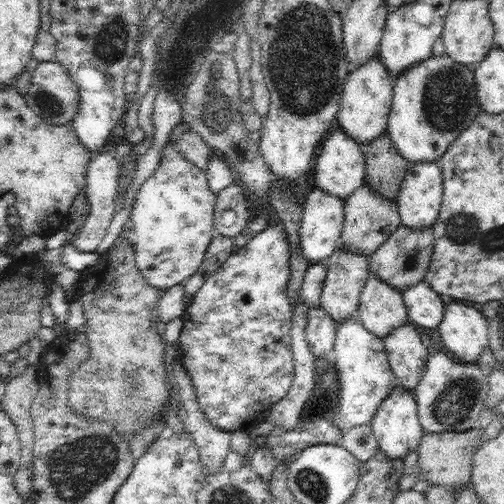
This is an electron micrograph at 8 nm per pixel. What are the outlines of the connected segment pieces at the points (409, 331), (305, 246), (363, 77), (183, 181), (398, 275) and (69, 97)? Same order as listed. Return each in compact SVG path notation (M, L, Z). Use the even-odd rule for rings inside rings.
M410 322L383 337L387 359L395 380L414 391L420 382L432 350L420 340L421 329Z
M315 187L306 203L302 206L302 218L300 220L300 249L302 255L308 259L308 263L326 261L338 248L342 247L342 229L344 226L344 201L322 188Z
M379 55L352 68L342 90L336 126L342 128L349 137L354 138L360 146L364 147L376 137L386 134L395 81L396 78L389 73Z
M170 142L160 156L154 174L142 184L130 214L133 227L135 263L148 284L167 289L189 279L201 266L215 231L213 212L216 196L207 184L206 171L186 160L186 156Z
M400 223L400 226L396 227L396 230L386 239L386 242L369 256L368 268L369 271L376 274L376 277L403 293L411 286L424 281L430 260L432 260L433 248L434 231L432 227L414 229Z
M55 60L32 64L31 82L23 98L43 122L54 125L71 122L80 103L67 70Z

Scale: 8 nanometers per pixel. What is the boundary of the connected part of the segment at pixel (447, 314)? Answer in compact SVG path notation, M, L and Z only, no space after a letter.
M447 300L444 307L444 316L437 327L445 348L453 354L454 358L462 362L478 362L480 355L489 347L488 318L476 305L461 302L460 300Z

